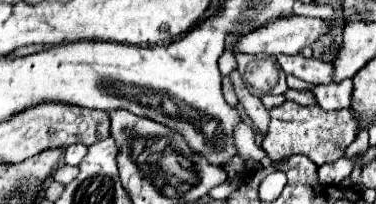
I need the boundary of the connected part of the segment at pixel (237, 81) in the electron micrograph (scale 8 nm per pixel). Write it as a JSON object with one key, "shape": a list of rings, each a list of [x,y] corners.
{"shape":[[[233,70],[229,74],[229,78],[231,78],[231,86],[233,86],[239,102],[245,106],[247,116],[255,122],[255,126],[261,130],[261,134],[265,134],[267,132],[267,126],[269,126],[269,110],[261,104],[261,100],[257,96],[253,96],[249,92],[249,88],[245,86],[245,82],[241,80],[241,76],[239,76],[237,70]]]}

